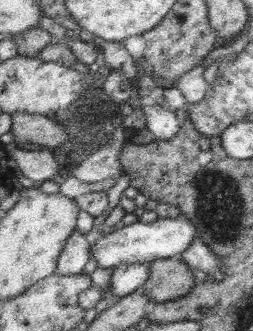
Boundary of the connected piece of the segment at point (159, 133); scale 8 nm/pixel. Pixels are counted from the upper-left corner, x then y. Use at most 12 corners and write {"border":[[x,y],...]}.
{"border":[[149,102],[145,128],[169,142],[181,125],[174,111]]}

